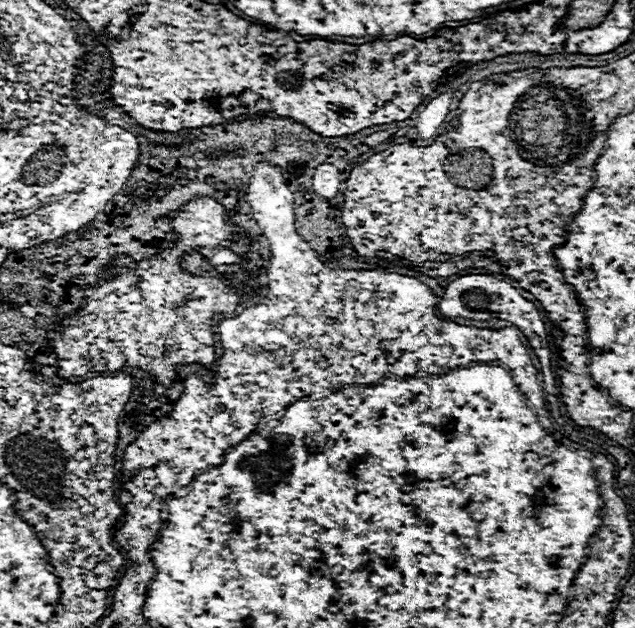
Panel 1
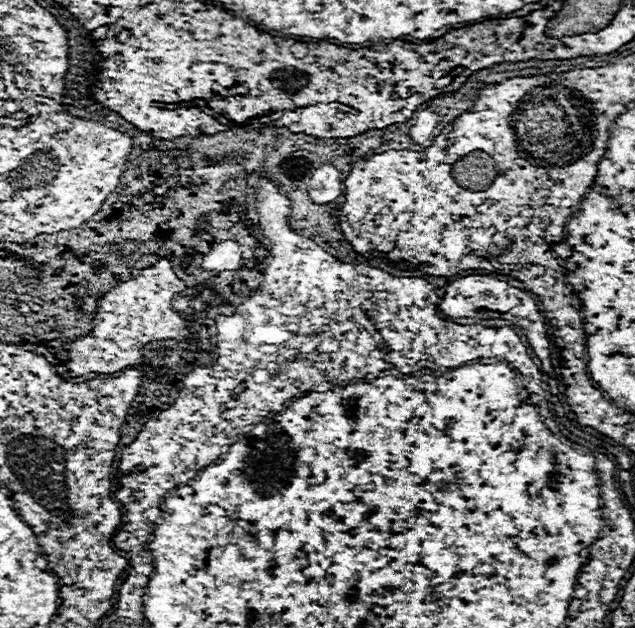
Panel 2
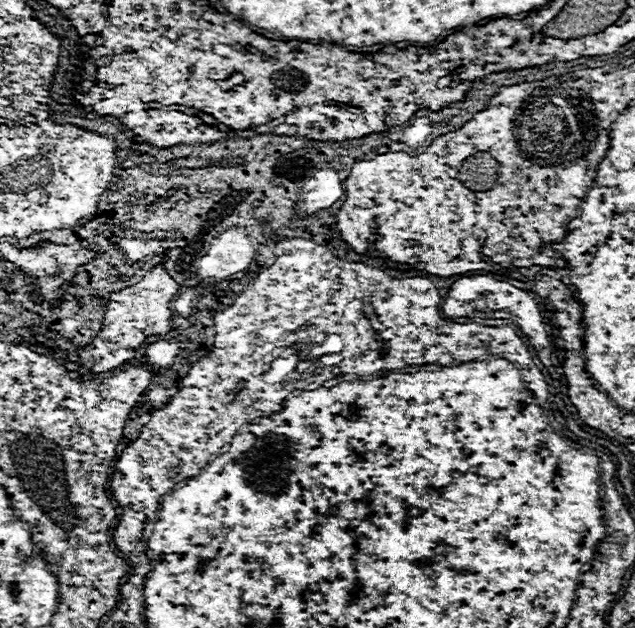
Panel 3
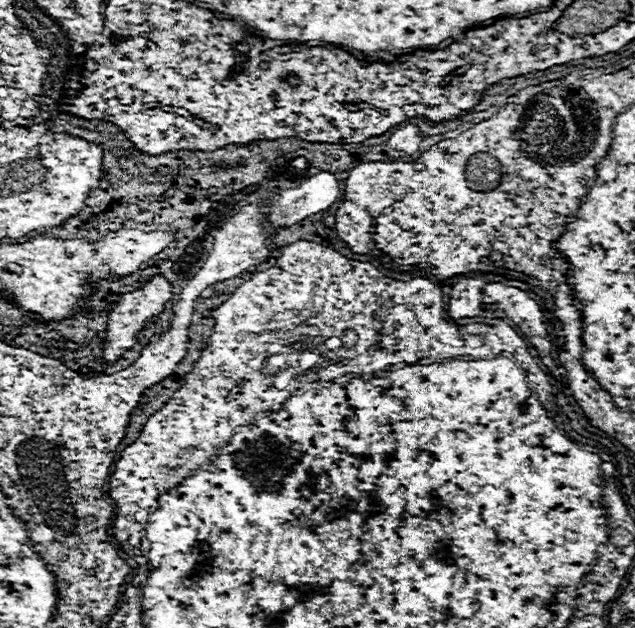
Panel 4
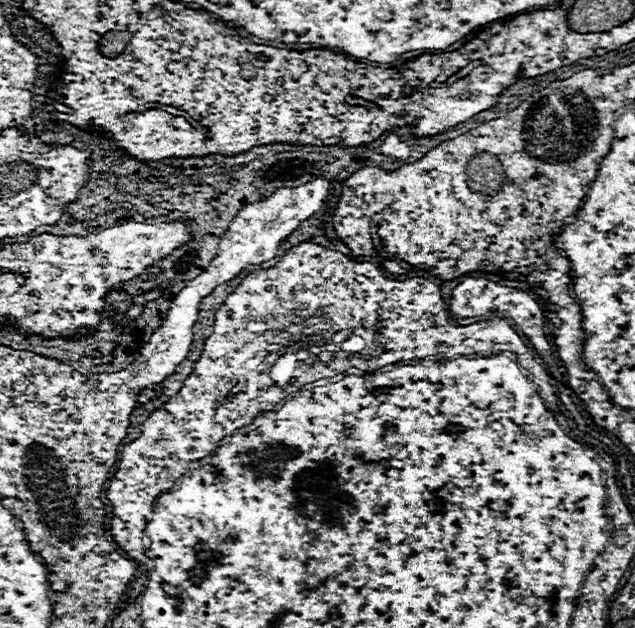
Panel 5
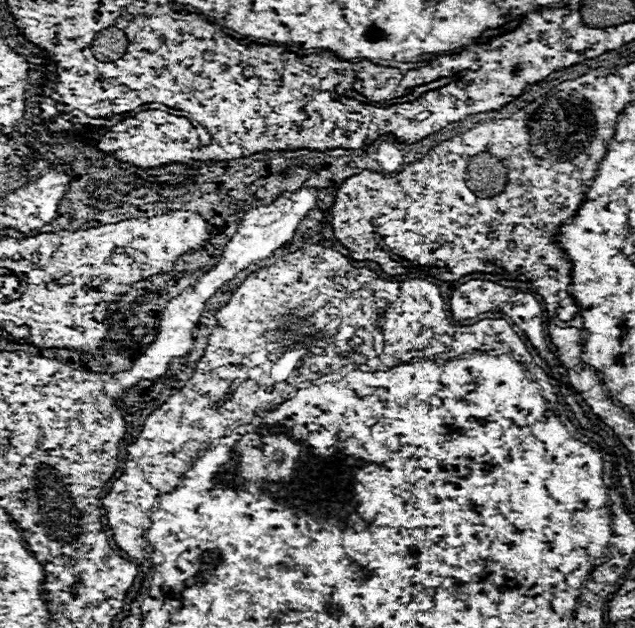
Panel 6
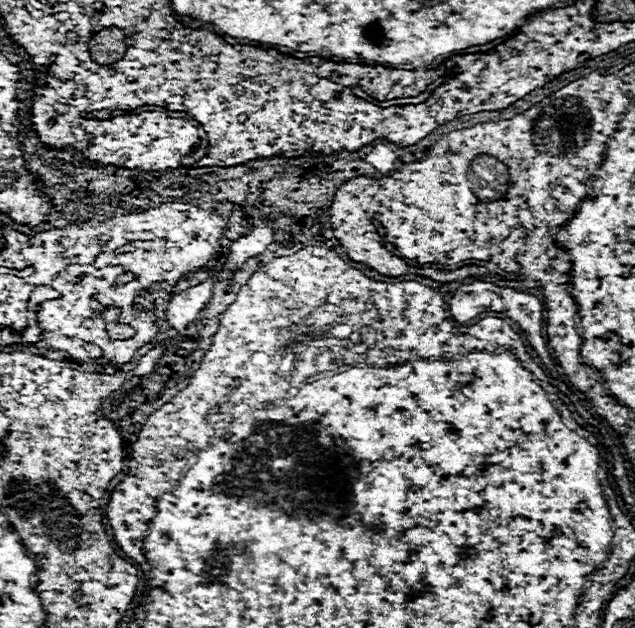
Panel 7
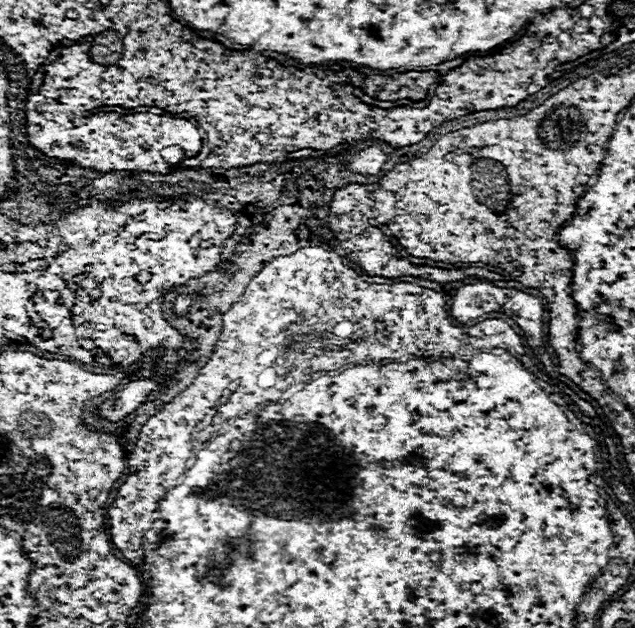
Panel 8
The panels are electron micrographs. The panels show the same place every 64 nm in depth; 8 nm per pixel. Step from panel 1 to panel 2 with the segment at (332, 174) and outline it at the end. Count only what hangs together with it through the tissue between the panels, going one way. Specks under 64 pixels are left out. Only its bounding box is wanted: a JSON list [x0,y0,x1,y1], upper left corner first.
[310,164,342,204]

